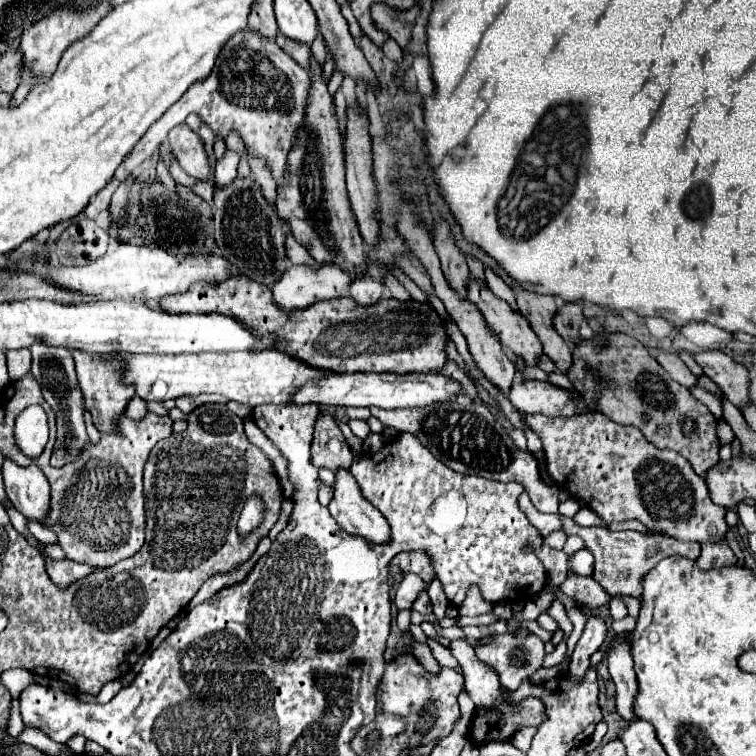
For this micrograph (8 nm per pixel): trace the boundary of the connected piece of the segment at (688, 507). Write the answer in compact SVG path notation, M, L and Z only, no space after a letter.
M542 414L526 416L530 428L540 436L546 454L548 472L558 488L564 488L570 498L580 496L590 510L600 514L600 518L610 522L624 520L640 520L650 530L662 530L668 536L682 542L722 542L728 532L728 524L724 522L726 508L716 506L710 500L706 482L692 470L690 462L686 462L680 454L670 450L658 450L650 444L642 432L634 426L622 426L610 422L604 414L580 414L576 418L544 418Z

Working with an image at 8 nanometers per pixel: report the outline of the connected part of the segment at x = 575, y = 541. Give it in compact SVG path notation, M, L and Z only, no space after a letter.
M568 535L566 540L566 546L564 546L564 552L568 554L568 558L572 558L572 554L576 554L578 550L584 550L584 540L577 535Z

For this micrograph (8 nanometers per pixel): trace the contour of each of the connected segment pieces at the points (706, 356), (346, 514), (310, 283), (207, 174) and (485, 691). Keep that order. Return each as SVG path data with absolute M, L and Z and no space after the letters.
M708 350L694 354L694 360L702 366L704 374L720 388L724 398L732 402L740 412L752 404L750 400L750 376L742 364L736 364L720 350Z
M344 468L336 472L336 492L328 510L348 534L362 536L370 544L390 542L390 526L386 518L362 496L356 478Z
M290 266L284 276L272 286L272 300L276 302L276 306L284 312L292 312L292 310L304 310L320 300L332 300L338 298L342 294L348 292L352 284L352 278L348 272L340 270L338 266L320 266L318 270L312 270L308 266Z
M186 124L174 126L168 134L168 142L170 142L180 166L186 172L190 172L190 176L200 178L200 180L214 178L202 138L196 132L192 132Z
M454 640L450 644L452 654L464 668L466 692L476 704L476 710L492 710L506 700L496 672L492 672L474 654L474 648L466 640Z

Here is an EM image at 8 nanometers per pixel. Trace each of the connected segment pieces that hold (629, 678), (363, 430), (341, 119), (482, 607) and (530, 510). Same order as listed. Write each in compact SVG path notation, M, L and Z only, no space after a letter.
M616 644L606 660L616 684L616 712L624 722L632 722L636 720L636 714L632 712L632 702L636 698L636 674L632 668L630 644Z
M350 420L348 422L349 427L355 436L359 437L361 440L365 440L370 433L370 428L366 421L363 420Z
M341 89L335 95L336 115L342 140L345 138L347 102Z
M471 587L464 600L464 604L457 607L460 616L478 616L489 613L494 608L494 603L483 599L479 588Z
M526 492L520 496L520 508L522 508L522 512L528 516L528 520L536 526L536 530L542 536L548 536L548 534L552 534L556 530L564 530L562 522L560 522L560 516L558 514L542 514L542 512L538 512L532 506L532 502L530 502L530 498L528 498Z

